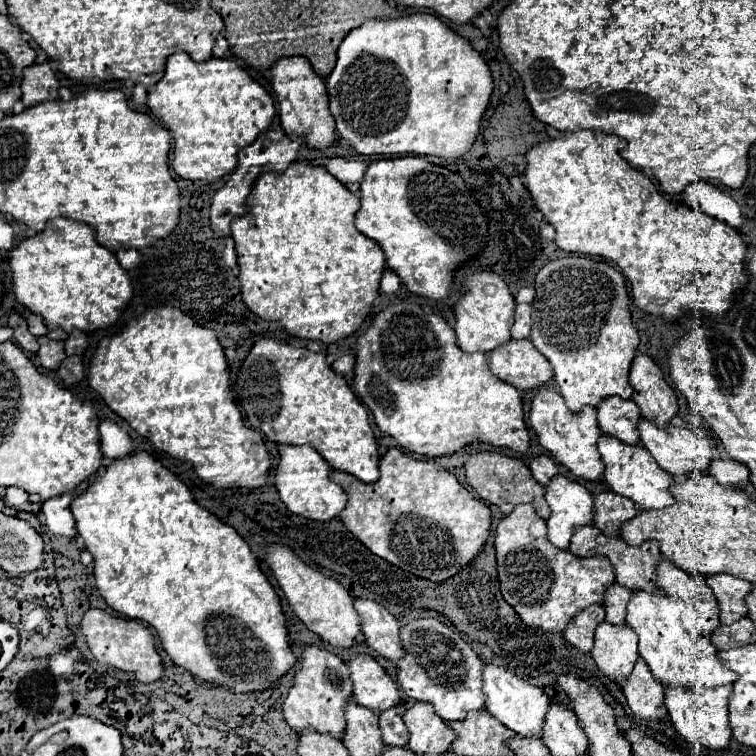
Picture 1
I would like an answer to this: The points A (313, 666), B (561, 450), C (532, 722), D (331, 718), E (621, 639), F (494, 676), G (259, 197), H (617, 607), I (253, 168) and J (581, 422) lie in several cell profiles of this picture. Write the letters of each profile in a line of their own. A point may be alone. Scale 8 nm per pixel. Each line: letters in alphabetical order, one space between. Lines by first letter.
A D
B J
C F
E
G
H
I

